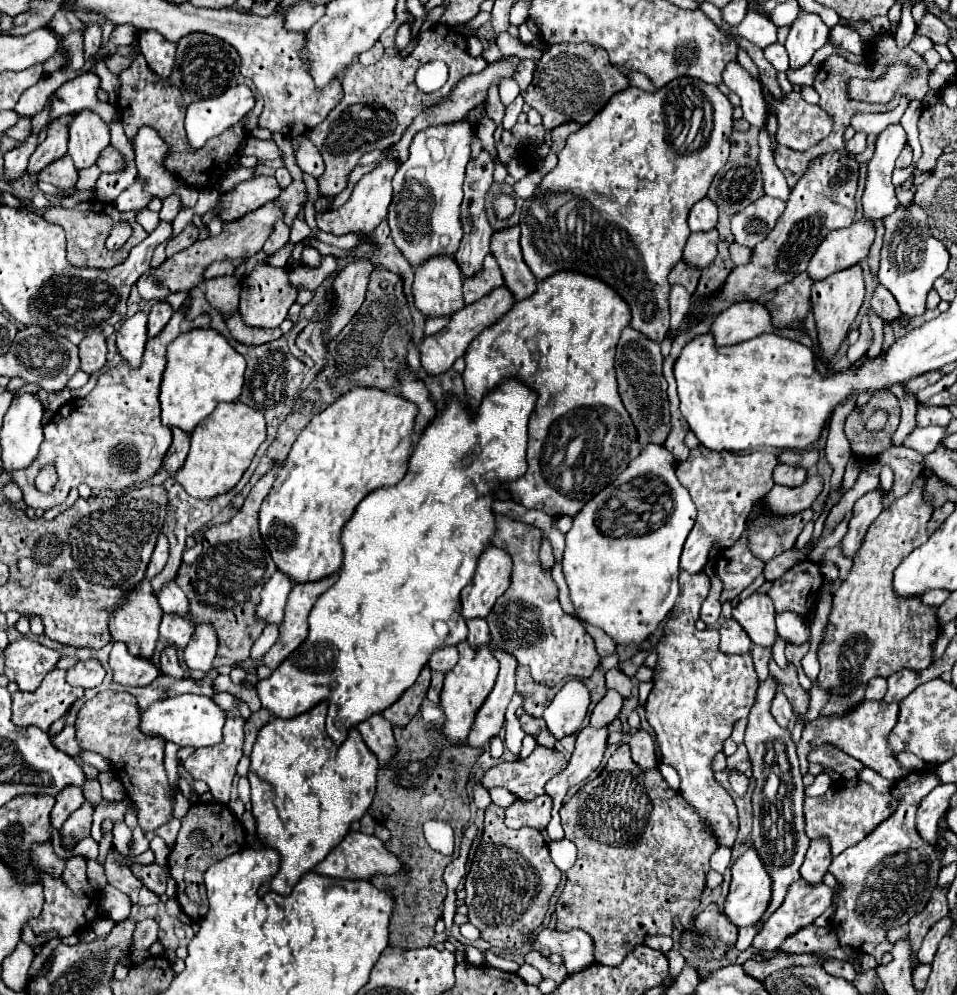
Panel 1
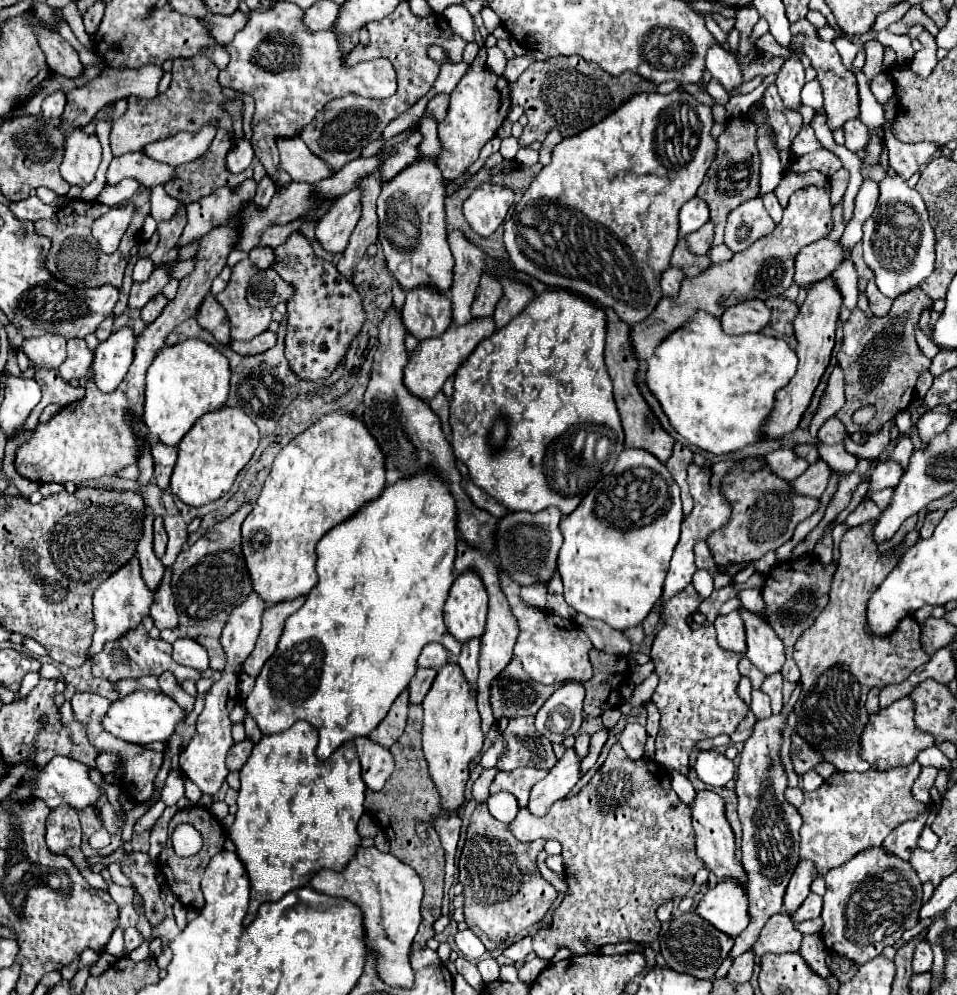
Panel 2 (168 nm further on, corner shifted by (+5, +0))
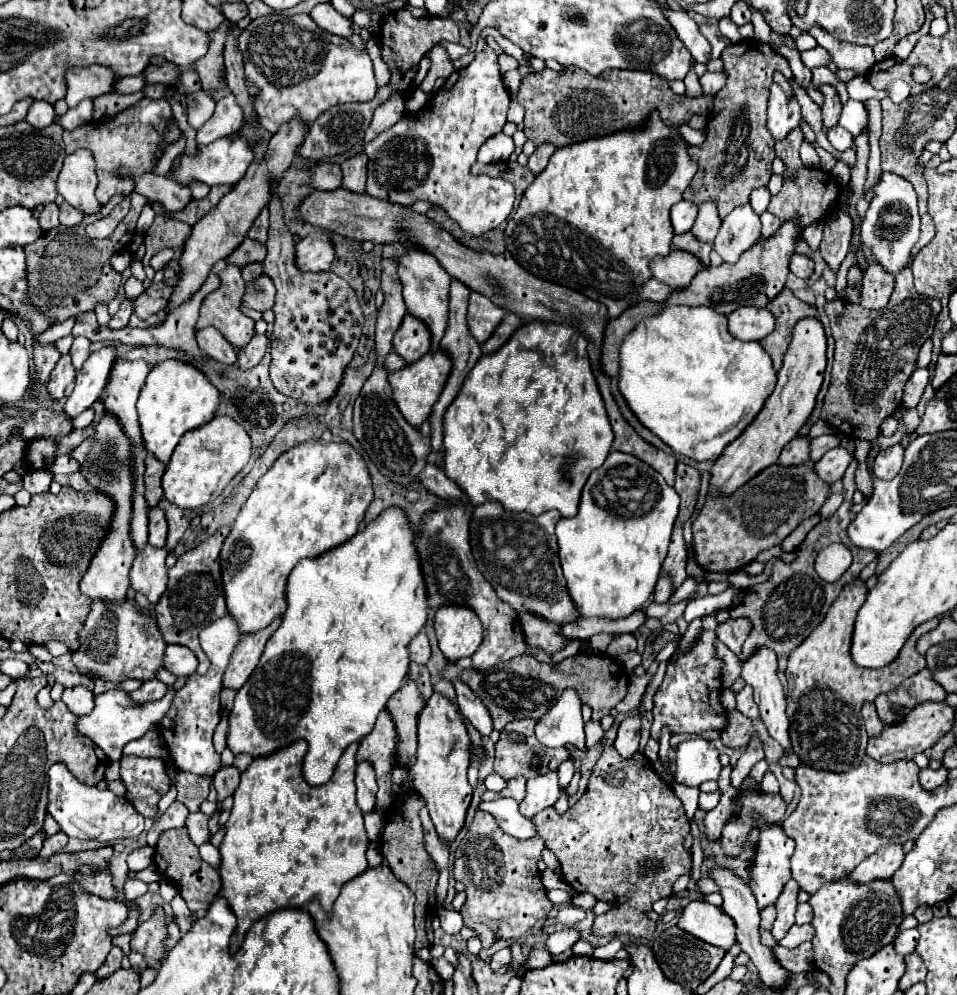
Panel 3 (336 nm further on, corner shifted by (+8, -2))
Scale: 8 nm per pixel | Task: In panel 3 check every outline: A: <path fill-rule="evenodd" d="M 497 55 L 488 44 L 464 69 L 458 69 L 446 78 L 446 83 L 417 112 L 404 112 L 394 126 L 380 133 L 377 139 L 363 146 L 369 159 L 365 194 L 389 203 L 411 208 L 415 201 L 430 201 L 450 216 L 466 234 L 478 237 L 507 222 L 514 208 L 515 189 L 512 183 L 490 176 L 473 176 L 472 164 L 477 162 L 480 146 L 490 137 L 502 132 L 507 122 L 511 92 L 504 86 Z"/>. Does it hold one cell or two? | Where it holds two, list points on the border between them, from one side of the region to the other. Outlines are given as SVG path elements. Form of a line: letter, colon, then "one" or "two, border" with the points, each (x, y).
A: one

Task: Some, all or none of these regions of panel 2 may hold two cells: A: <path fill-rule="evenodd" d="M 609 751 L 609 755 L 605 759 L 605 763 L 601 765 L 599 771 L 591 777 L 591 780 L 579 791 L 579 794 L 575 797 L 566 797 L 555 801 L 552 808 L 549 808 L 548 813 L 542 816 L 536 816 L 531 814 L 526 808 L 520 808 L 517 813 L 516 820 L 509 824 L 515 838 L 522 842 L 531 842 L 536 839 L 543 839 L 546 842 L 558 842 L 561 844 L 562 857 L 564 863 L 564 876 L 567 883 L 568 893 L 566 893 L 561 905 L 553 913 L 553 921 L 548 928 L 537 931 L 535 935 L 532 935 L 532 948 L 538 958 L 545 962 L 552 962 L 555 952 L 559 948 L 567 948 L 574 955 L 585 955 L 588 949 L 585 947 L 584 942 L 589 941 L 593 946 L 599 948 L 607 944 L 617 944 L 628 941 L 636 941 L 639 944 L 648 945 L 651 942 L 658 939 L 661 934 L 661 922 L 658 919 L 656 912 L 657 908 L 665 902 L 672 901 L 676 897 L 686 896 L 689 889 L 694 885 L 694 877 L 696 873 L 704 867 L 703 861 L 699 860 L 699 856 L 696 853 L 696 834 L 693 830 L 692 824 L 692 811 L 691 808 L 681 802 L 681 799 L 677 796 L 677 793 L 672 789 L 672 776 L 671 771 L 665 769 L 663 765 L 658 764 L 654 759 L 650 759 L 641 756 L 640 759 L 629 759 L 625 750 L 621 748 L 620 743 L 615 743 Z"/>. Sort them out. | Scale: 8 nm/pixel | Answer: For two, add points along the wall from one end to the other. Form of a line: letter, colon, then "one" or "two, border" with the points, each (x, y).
A: one

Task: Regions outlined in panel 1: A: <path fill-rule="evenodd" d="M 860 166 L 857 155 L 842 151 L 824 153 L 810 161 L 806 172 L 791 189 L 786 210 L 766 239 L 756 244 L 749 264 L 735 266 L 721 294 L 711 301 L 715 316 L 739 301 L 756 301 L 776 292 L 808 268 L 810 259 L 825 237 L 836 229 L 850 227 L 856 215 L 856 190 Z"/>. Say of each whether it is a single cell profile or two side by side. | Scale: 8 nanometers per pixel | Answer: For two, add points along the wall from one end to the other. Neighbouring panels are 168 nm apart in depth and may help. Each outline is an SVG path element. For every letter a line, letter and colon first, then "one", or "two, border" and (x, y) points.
A: one

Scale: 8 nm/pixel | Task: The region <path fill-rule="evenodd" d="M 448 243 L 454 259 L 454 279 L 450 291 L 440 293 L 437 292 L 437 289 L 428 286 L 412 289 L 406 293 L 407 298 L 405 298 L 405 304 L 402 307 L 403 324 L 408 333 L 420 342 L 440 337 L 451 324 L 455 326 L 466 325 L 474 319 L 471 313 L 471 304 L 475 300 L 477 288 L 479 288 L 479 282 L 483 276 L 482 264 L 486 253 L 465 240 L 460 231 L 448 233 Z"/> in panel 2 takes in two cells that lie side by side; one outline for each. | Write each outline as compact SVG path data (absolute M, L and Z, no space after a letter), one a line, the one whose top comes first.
M460 231L448 233L448 243L454 259L454 279L447 292L452 305L452 321L455 326L472 321L471 304L475 300L482 274L483 258L480 248L465 240Z
M423 286L406 294L401 317L409 334L421 342L447 331L452 321L452 305L447 293Z

